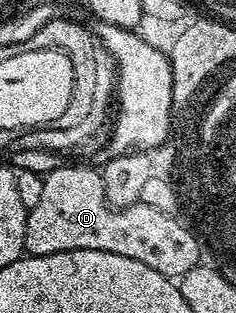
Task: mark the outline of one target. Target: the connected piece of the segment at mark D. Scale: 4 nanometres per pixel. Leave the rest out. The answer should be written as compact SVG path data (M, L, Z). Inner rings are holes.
M62 164L55 167L50 174L44 175L43 197L39 204L29 207L27 216L27 240L25 249L32 256L51 256L55 252L71 252L72 250L99 250L115 252L119 256L131 256L155 268L168 278L180 280L191 268L195 268L202 256L197 253L201 245L193 241L188 230L178 226L176 213L160 210L146 202L138 201L131 207L117 209L108 202L105 191L104 176L100 169L92 170L89 166L68 166Z

